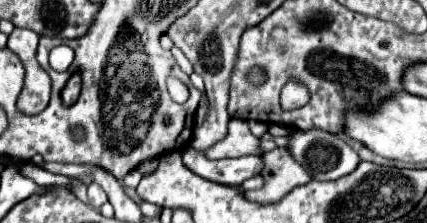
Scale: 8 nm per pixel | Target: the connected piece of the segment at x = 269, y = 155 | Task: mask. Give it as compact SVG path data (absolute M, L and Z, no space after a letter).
M275 148L271 152L265 152L261 158L264 167L261 173L265 176L263 188L245 192L249 200L255 200L259 204L279 202L279 198L283 198L295 186L307 184L311 180L309 172L297 164L287 148Z

